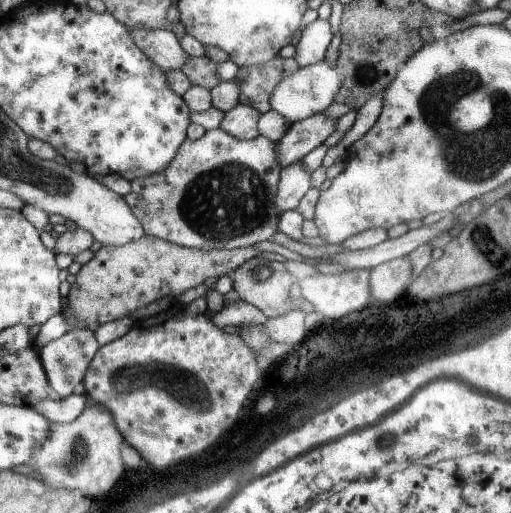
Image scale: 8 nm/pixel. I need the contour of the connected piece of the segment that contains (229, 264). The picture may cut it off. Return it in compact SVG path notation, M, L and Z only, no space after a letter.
M144 234L141 238L134 241L126 242L122 245L101 245L99 249L93 253L92 258L80 265L71 262L67 266L67 274L75 275L75 281L70 284L69 292L66 294L66 304L63 307L62 315L68 322L68 330L80 329L87 327L95 332L98 326L105 324L111 320L128 316L136 308L144 307L145 305L159 300L164 296L172 296L176 298L185 290L197 286L202 283L205 278L212 276L219 278L222 275L228 275L233 272L238 266L241 266L247 259L256 257L260 250L253 245L250 247L236 249L211 249L202 251L196 248L187 248L181 245L176 245L172 242L167 242L163 239Z

